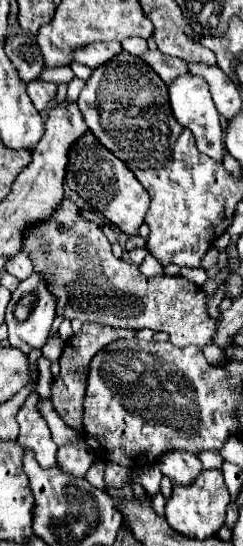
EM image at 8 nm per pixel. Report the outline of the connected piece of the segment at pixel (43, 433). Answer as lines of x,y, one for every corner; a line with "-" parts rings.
31,394
23,404
23,408
19,410
17,422
21,426
21,432
17,436
17,442
21,448
31,450
35,454
35,460
43,468
53,468
57,444
51,438
47,422
37,410
37,402
39,402
39,394

